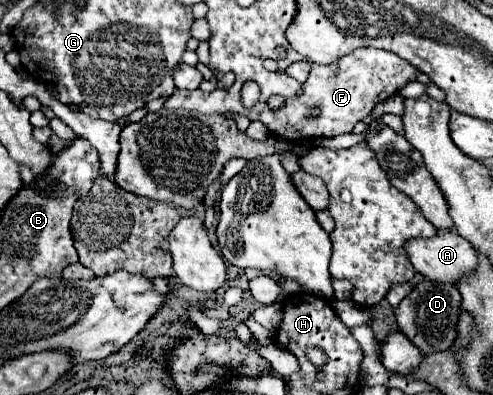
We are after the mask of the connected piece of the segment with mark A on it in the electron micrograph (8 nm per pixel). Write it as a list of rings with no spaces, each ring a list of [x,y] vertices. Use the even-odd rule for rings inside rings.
[[[439,230],[435,238],[415,238],[411,242],[407,242],[407,254],[411,258],[413,268],[433,280],[433,282],[453,282],[459,284],[463,278],[467,278],[469,274],[475,272],[477,268],[477,252],[475,248],[471,248],[471,244],[461,238],[455,232],[447,232],[447,230]]]

